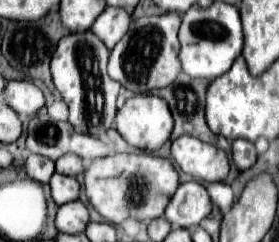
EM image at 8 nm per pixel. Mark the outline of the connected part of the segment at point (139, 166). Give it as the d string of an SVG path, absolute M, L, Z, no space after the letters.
M140 152L140 154L114 154L108 158L94 160L86 170L84 186L90 204L100 212L100 216L106 222L112 224L124 222L126 218L134 220L160 218L180 182L178 172L170 160Z

